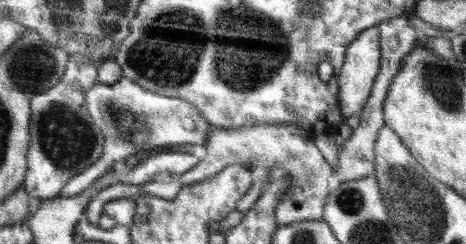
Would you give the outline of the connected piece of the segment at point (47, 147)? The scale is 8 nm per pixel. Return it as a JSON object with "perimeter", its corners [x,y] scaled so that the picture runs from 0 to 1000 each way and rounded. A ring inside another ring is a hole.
{"perimeter":[[[159,217],[146,230],[144,275],[129,332],[69,402],[71,496],[62,508],[64,586],[56,639],[60,684],[47,746],[67,811],[122,811],[155,721],[182,697],[217,639],[221,549],[182,426],[185,377],[208,336],[210,275],[204,250]]]}

